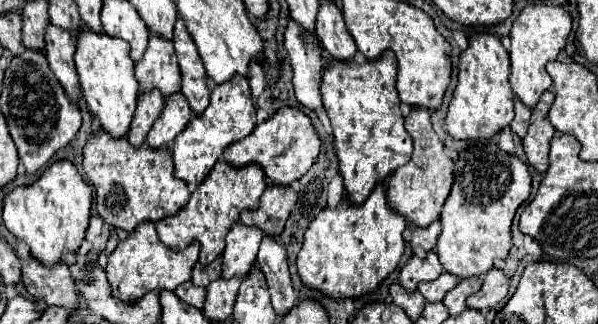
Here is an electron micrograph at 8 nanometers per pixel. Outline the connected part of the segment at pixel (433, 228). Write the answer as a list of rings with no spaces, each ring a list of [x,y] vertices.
[[[436,220],[428,228],[410,228],[410,234],[412,234],[410,246],[412,246],[414,254],[418,254],[420,258],[424,258],[426,252],[432,250],[434,244],[436,244],[436,238],[440,234],[440,222]]]

